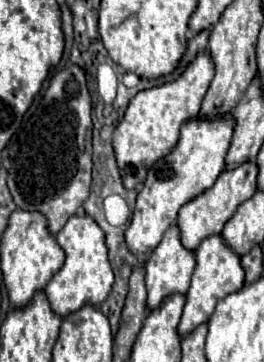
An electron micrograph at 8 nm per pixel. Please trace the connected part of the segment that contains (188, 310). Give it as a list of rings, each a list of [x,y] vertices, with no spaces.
[[[214,234],[202,240],[202,244],[196,248],[196,268],[192,274],[192,284],[186,292],[186,306],[182,312],[182,320],[178,326],[180,336],[188,334],[198,324],[204,324],[210,320],[214,306],[218,300],[228,296],[228,292],[236,292],[236,288],[244,286],[244,268],[240,262],[240,256],[234,252],[234,248],[224,240],[222,234]]]

